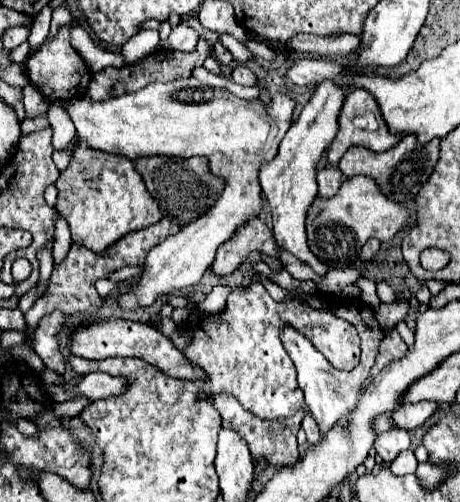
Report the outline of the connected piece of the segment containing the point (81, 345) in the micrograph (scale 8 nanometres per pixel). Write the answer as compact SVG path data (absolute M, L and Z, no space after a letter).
M124 319L96 321L96 323L90 323L88 327L76 329L70 349L74 355L86 357L86 359L106 359L106 357L116 357L116 355L118 357L138 357L138 359L150 361L150 365L154 365L162 373L166 373L174 379L182 379L182 381L204 381L204 377L206 377L206 373L202 369L198 369L198 365L190 363L186 359L186 355L182 351L178 351L172 345L172 341L166 335L162 335L158 329L154 329L150 325L142 325L142 323L124 321Z

